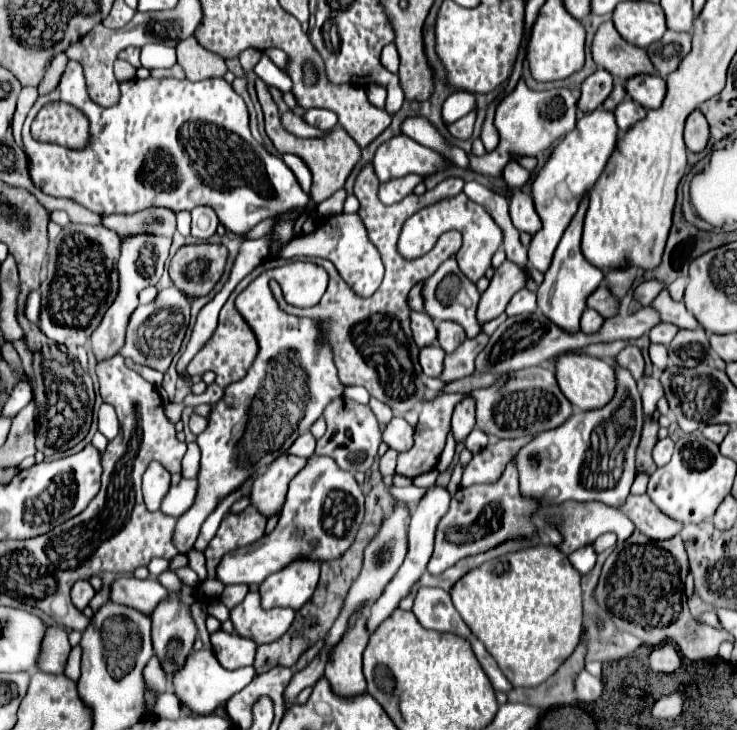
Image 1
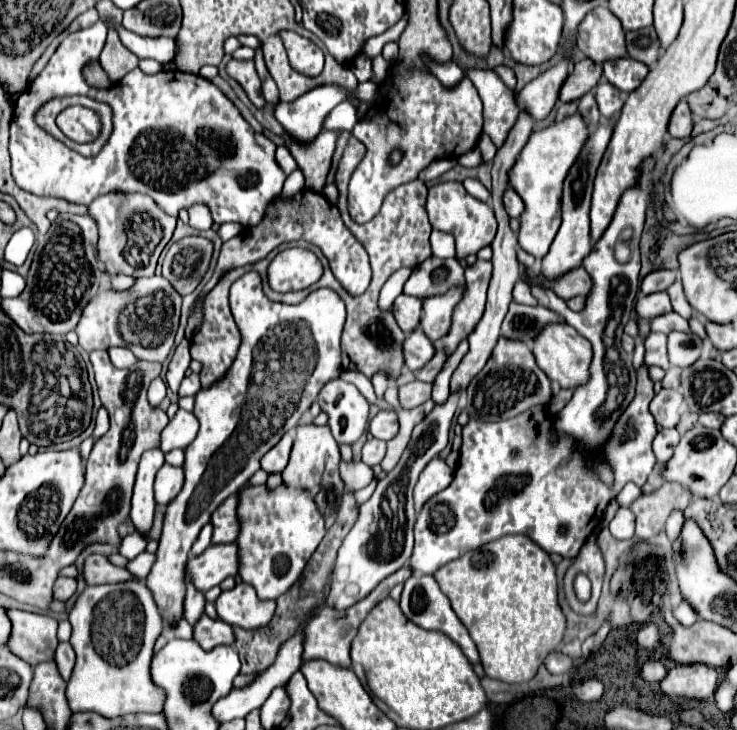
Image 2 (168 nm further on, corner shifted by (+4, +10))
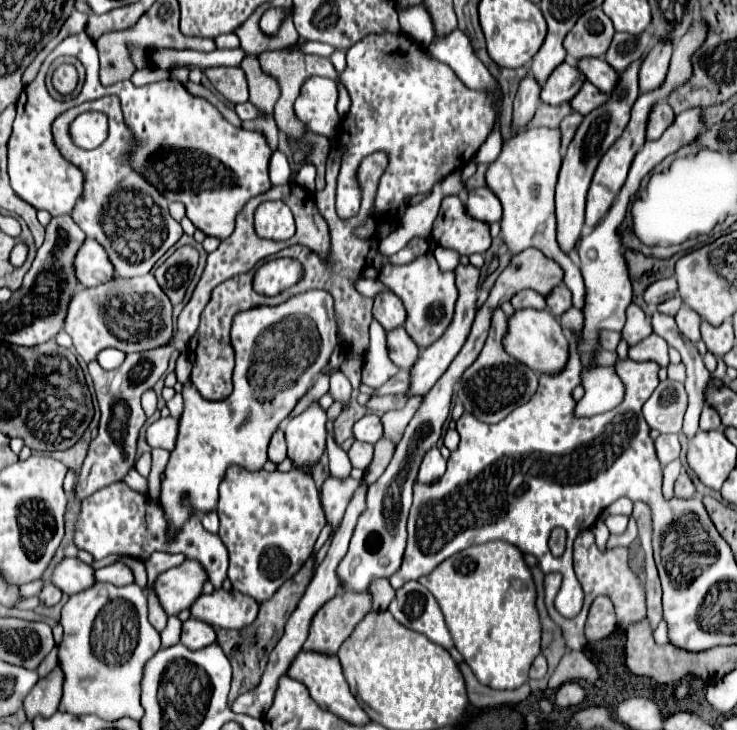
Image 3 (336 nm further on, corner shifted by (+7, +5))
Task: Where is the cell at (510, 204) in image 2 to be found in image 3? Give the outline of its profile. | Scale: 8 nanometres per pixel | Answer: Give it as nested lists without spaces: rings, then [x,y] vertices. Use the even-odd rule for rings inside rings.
[[[487,187],[473,189],[469,191],[465,201],[465,213],[477,221],[495,223],[501,217],[501,205],[499,199]]]

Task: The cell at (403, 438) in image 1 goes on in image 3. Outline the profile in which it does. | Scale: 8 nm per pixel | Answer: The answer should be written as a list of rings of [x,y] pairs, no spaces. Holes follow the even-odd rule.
[[[365,415],[363,419],[359,419],[353,425],[353,437],[357,441],[365,441],[365,443],[371,443],[371,445],[375,445],[381,439],[381,435],[383,435],[381,431],[383,431],[383,425],[379,425],[377,415]]]

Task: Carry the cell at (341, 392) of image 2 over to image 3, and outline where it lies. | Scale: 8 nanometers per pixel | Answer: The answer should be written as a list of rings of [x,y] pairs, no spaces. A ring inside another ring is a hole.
[[[335,371],[335,373],[331,375],[331,389],[329,389],[329,391],[333,393],[335,399],[341,399],[343,403],[349,401],[349,397],[351,397],[351,383],[349,383],[349,379],[343,375],[343,371]]]

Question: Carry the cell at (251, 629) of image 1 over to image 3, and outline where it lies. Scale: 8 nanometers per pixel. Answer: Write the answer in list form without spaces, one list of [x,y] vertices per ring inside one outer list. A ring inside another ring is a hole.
[[[215,589],[209,595],[201,595],[191,607],[191,615],[199,621],[209,623],[211,627],[223,629],[241,629],[255,621],[259,603],[253,597],[247,597],[235,589]]]

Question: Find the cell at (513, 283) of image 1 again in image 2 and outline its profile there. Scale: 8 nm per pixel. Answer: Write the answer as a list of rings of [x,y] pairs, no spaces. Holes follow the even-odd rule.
[[[478,260],[474,266],[466,268],[466,294],[462,296],[460,304],[454,310],[452,328],[448,336],[434,342],[436,350],[446,348],[446,352],[452,354],[452,350],[458,346],[458,340],[466,338],[478,324],[478,320],[484,314],[486,304],[486,290],[488,282],[492,278],[492,264]]]

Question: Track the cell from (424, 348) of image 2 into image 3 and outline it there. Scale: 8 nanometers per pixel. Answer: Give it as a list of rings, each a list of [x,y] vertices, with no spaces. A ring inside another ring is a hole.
[[[403,327],[387,331],[387,351],[389,359],[401,369],[411,369],[415,357],[419,355],[419,347],[411,341],[411,337],[407,337],[407,333],[403,333]]]

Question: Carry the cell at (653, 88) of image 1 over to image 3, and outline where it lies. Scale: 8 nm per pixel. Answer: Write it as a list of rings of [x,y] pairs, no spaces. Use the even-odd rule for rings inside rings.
[[[593,57],[579,59],[577,69],[587,77],[587,81],[591,81],[603,93],[609,93],[611,85],[615,85],[617,73],[603,59],[593,59]]]

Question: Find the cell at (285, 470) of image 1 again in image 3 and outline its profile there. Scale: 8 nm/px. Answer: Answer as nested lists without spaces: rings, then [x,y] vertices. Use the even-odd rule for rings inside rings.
[[[277,429],[271,437],[271,443],[269,443],[269,459],[273,463],[281,463],[283,459],[287,457],[287,451],[285,451],[285,437],[283,437],[283,431]]]

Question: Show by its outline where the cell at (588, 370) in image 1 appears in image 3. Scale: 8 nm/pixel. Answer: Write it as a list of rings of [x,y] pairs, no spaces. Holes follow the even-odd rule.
[[[531,307],[517,309],[511,317],[507,317],[507,333],[503,335],[503,347],[511,357],[537,373],[557,373],[559,369],[563,369],[563,363],[567,363],[569,357],[569,341],[559,321],[549,311],[539,311]]]

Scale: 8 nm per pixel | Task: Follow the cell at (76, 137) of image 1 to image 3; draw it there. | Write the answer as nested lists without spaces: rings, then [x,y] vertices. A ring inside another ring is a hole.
[[[109,95],[65,111],[53,123],[53,137],[61,155],[83,173],[83,193],[71,211],[71,219],[87,237],[103,245],[111,257],[111,263],[115,265],[115,275],[133,277],[149,273],[159,257],[163,257],[167,249],[179,241],[183,229],[169,215],[167,199],[127,163],[127,155],[133,145],[133,133],[125,125],[119,99],[115,95]],[[83,111],[103,111],[109,117],[109,137],[93,151],[77,147],[69,135],[71,121]]]

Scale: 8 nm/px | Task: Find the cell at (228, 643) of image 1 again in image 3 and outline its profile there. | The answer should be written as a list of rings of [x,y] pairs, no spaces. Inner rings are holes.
[[[189,617],[181,627],[181,643],[189,649],[203,649],[215,643],[215,631],[211,625]]]

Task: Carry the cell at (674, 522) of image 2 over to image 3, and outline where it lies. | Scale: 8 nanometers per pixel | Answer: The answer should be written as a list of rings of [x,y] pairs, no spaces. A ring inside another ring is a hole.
[[[674,460],[663,469],[662,491],[667,500],[674,495],[674,483],[679,476],[681,467],[682,463],[679,460]]]

